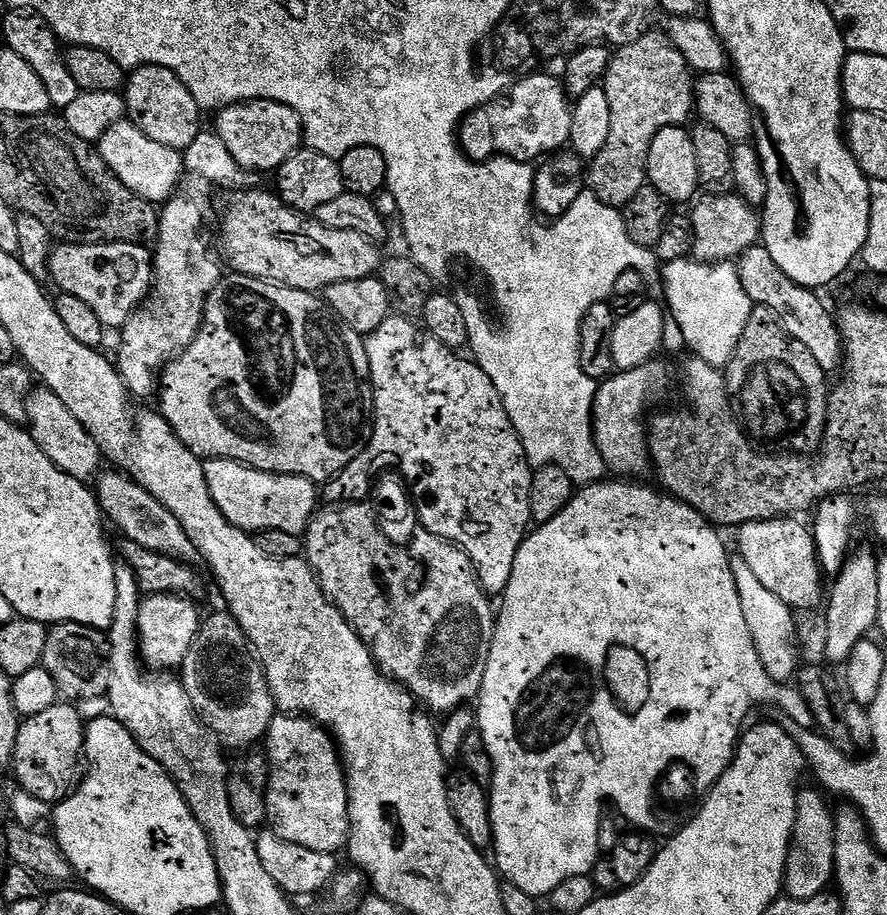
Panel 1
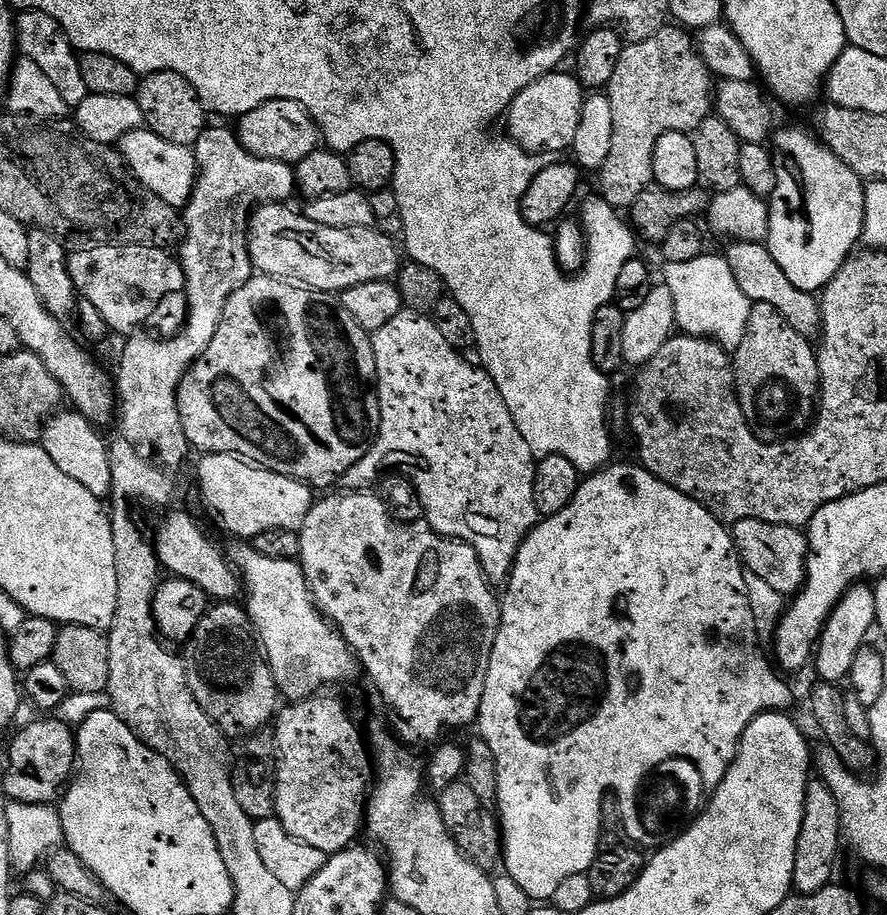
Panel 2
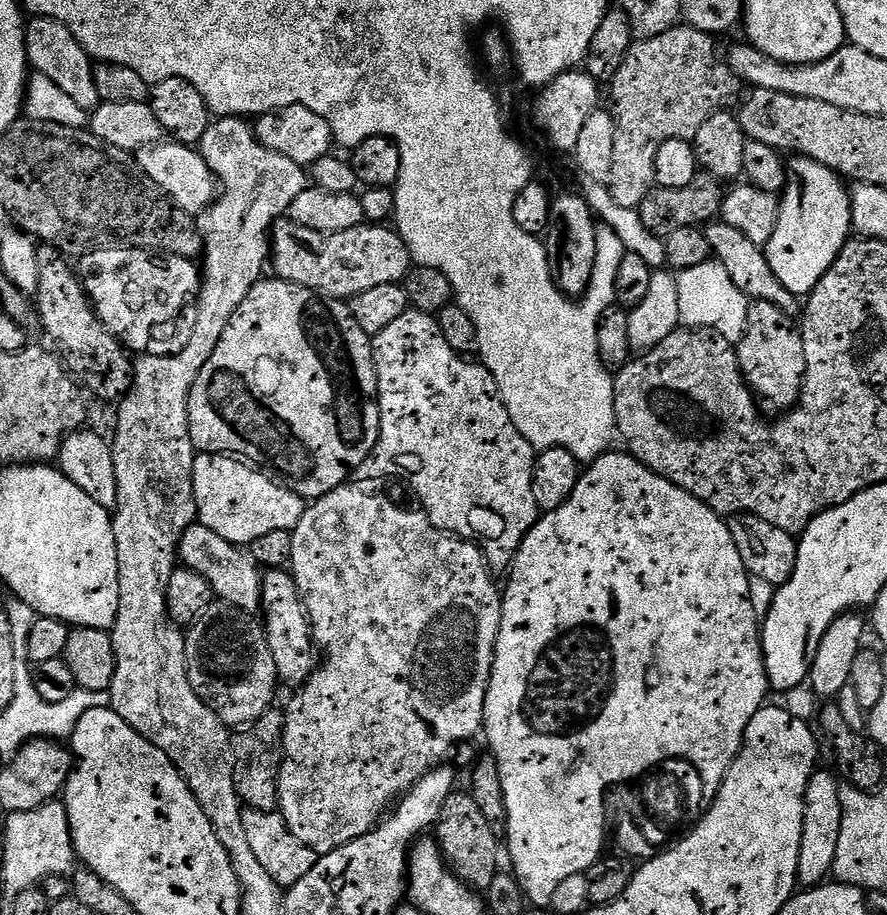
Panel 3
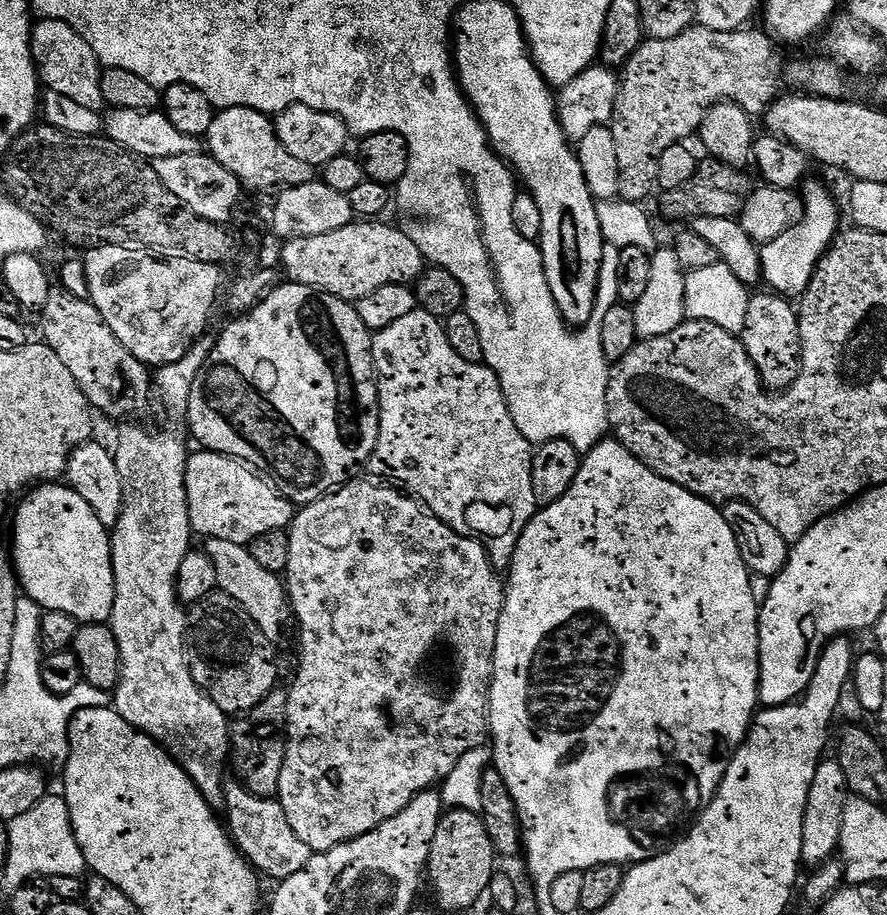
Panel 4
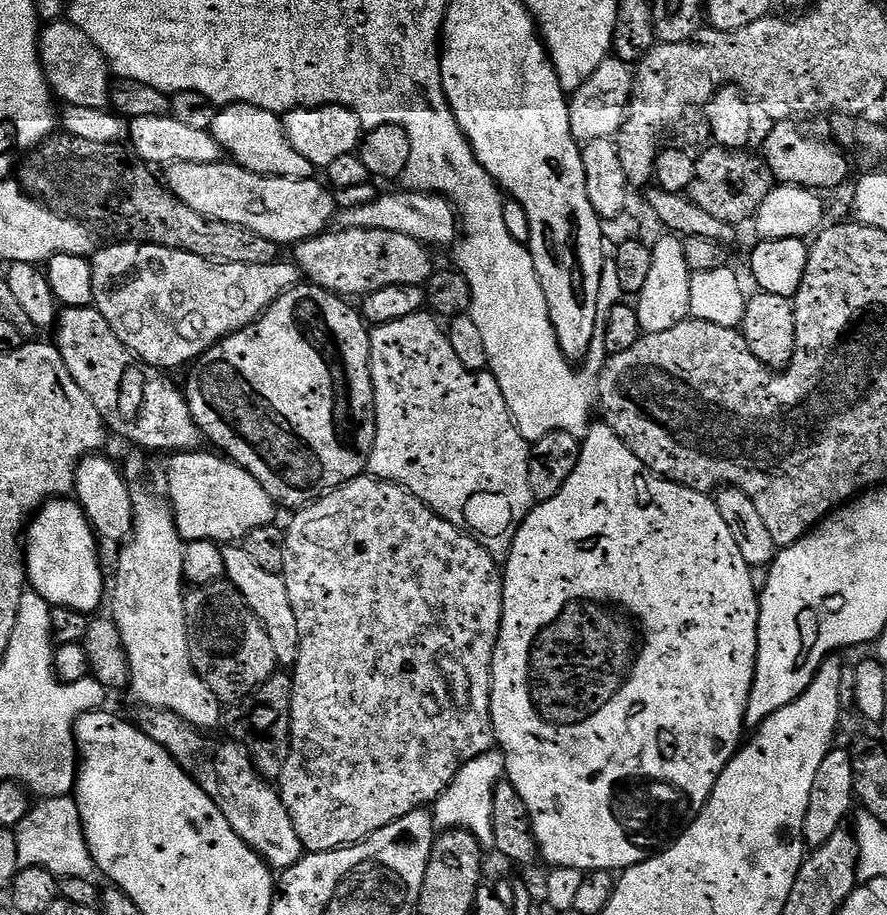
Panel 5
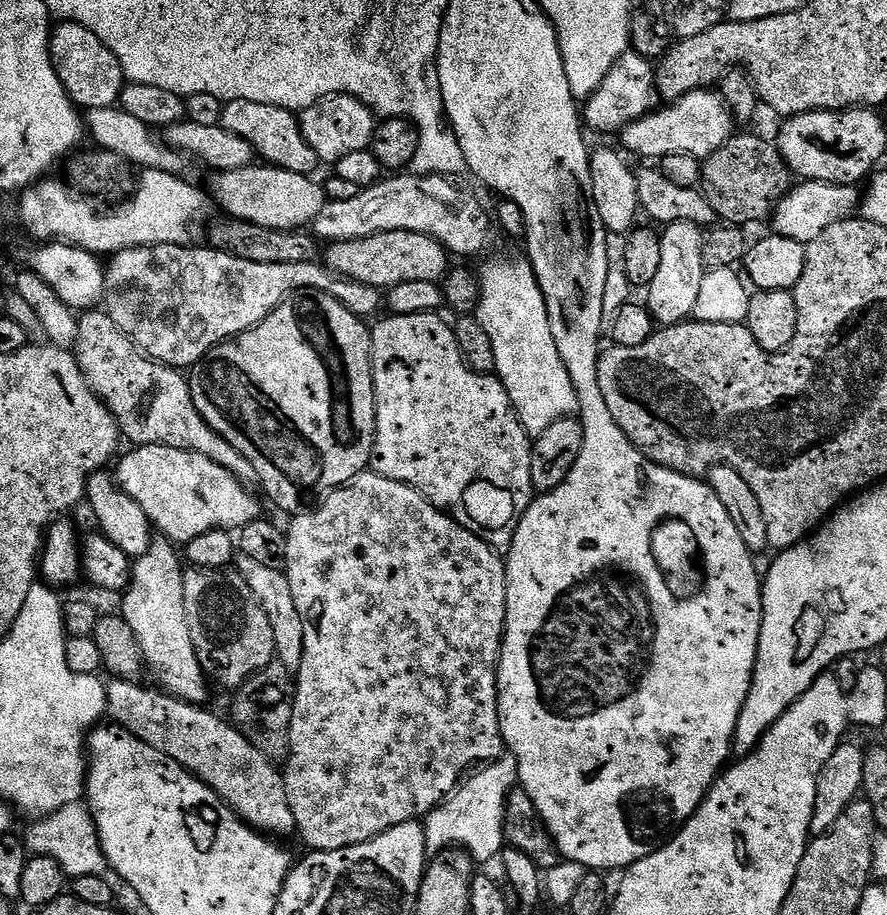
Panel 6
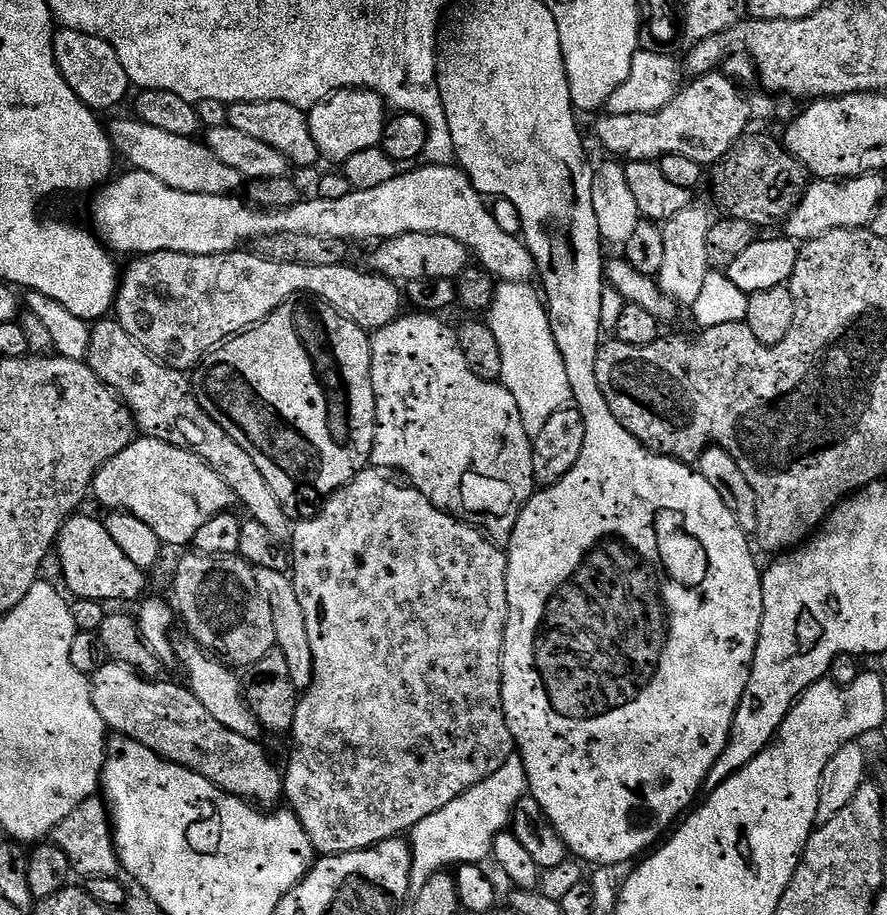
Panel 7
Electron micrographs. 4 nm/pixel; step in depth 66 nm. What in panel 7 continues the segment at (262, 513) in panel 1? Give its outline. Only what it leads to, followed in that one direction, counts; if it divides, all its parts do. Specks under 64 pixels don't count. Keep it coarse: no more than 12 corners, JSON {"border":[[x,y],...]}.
{"border":[[133,440],[92,479],[108,510],[146,522],[161,545],[234,504],[185,448]]}

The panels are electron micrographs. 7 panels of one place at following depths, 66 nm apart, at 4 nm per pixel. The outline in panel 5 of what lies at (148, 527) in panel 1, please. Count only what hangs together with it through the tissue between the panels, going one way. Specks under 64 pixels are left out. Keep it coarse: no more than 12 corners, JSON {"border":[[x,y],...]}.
{"border":[[242,546],[224,548],[224,575],[262,622],[281,669],[298,662],[298,618],[281,574]]}

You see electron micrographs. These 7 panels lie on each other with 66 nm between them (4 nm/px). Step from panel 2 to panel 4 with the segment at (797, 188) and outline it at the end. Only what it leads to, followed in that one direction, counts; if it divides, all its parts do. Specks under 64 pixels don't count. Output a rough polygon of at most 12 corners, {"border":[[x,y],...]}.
{"border":[[803,181],[802,215],[760,248],[762,280],[799,298],[841,231],[824,184]]}

